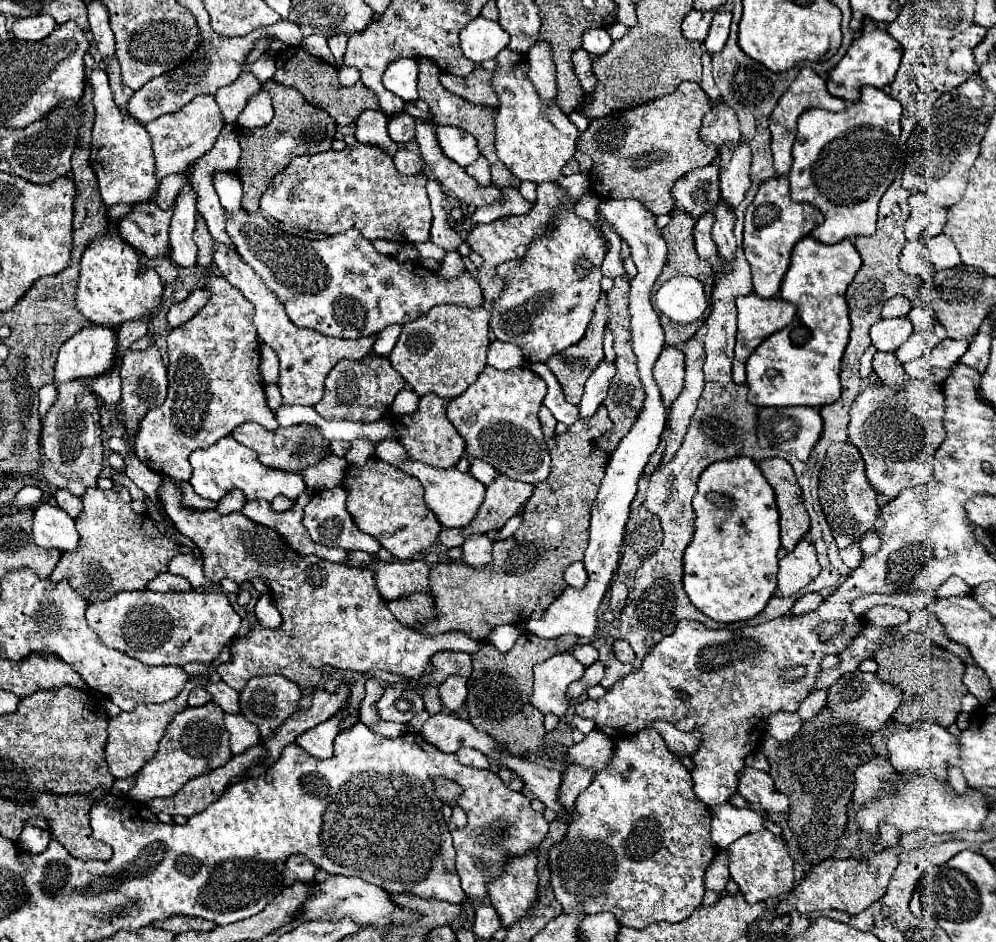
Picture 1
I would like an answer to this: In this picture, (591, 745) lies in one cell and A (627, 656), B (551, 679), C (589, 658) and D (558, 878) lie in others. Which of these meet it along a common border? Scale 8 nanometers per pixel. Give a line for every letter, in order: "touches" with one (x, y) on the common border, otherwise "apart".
A: apart
B: apart
C: apart
D: touches (608, 763)

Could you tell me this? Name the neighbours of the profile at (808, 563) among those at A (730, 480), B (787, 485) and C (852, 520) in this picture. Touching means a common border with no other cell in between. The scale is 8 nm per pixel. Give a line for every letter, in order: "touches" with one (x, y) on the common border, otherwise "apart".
A: touches (777, 573)
B: touches (795, 545)
C: apart

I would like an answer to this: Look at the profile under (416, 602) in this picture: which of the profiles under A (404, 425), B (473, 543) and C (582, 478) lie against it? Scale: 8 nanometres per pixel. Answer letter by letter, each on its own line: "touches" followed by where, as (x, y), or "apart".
A: apart
B: apart
C: touches (435, 613)

